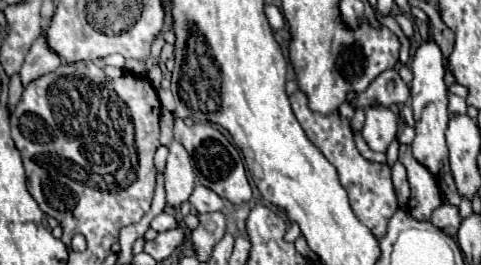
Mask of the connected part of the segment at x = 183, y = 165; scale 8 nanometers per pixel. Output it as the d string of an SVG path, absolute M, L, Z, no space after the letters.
M177 140L169 144L165 186L167 186L167 204L171 206L181 206L181 202L189 200L191 190L195 188L195 174L189 162L189 154L187 150L183 150L183 144Z

